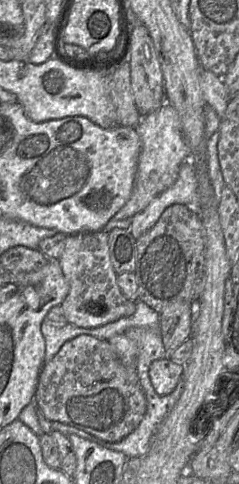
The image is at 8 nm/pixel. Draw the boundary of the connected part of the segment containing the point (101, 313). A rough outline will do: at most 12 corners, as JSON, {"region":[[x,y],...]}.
{"region":[[107,232],[68,235],[57,260],[68,323],[134,314],[117,284]]}

